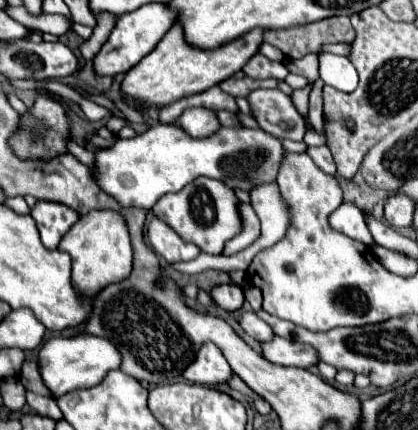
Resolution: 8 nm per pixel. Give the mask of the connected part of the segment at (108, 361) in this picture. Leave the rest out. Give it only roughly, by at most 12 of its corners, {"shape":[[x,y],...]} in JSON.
{"shape":[[52,338],[38,354],[50,398],[120,366],[104,338]]}

